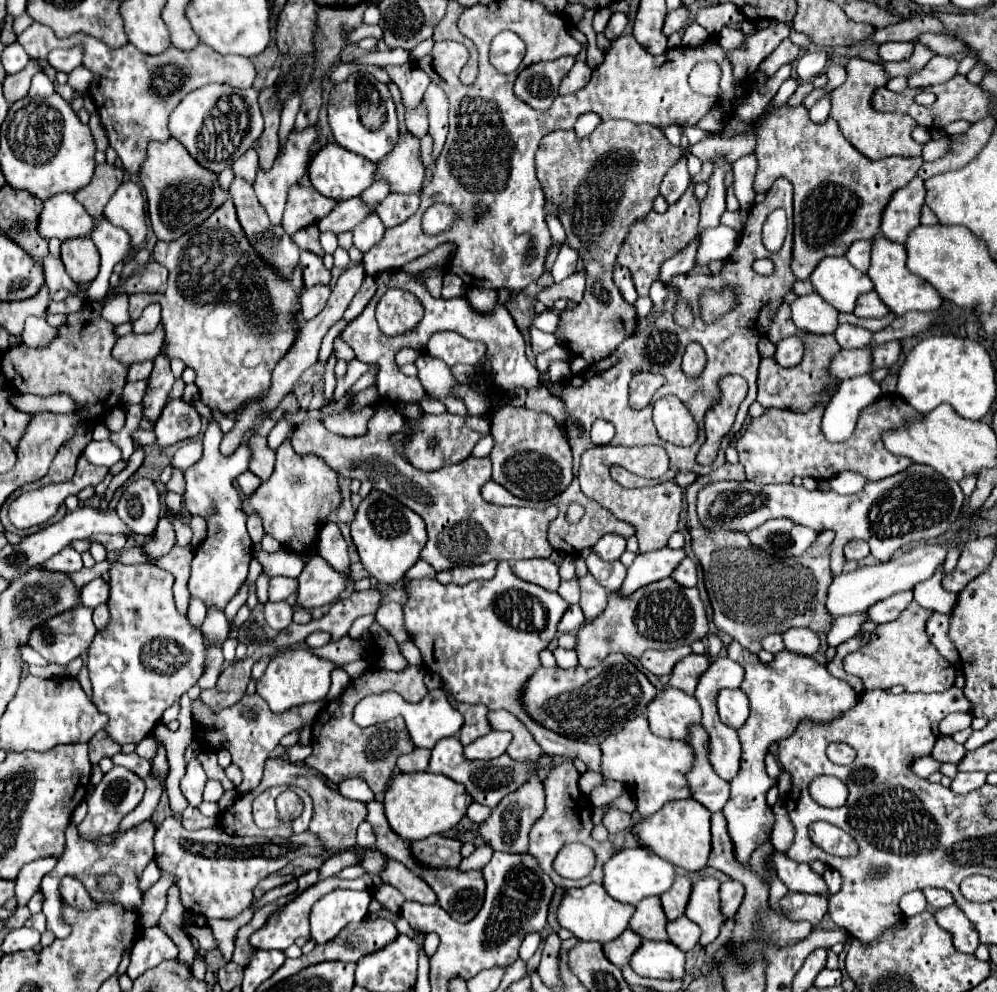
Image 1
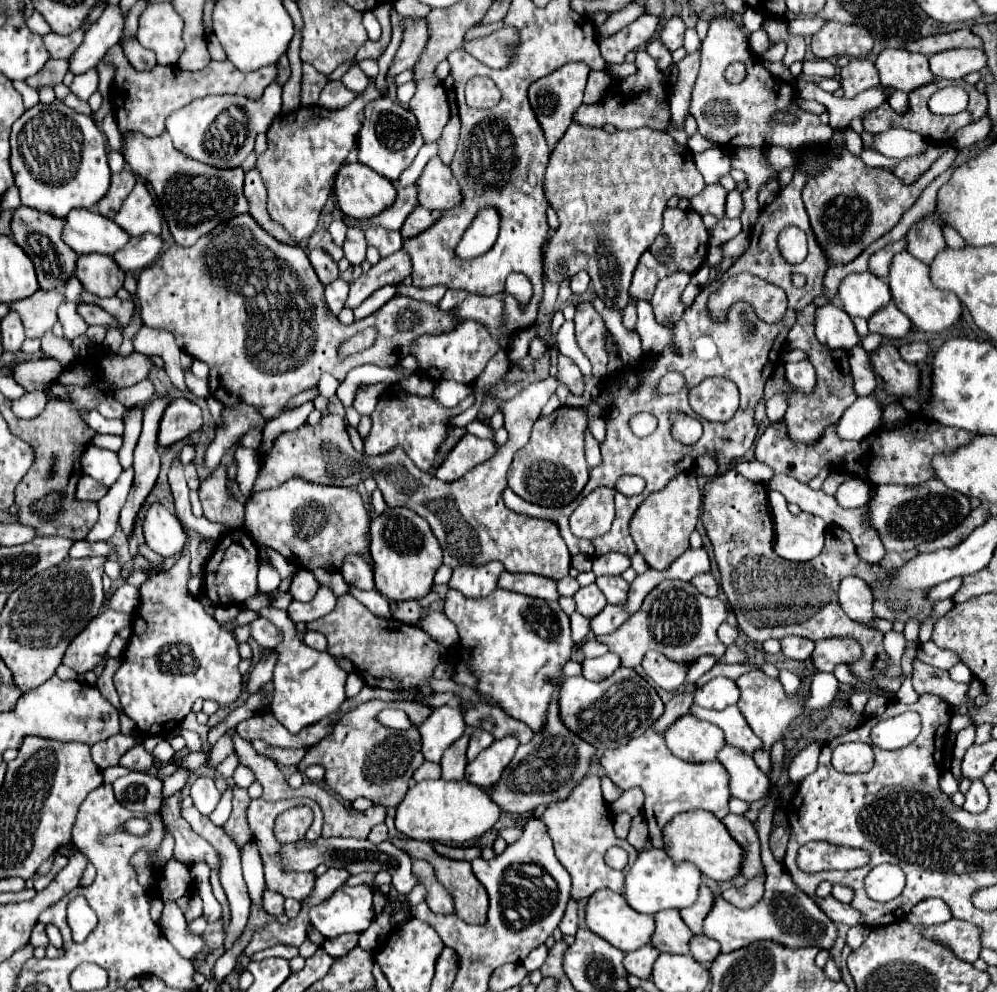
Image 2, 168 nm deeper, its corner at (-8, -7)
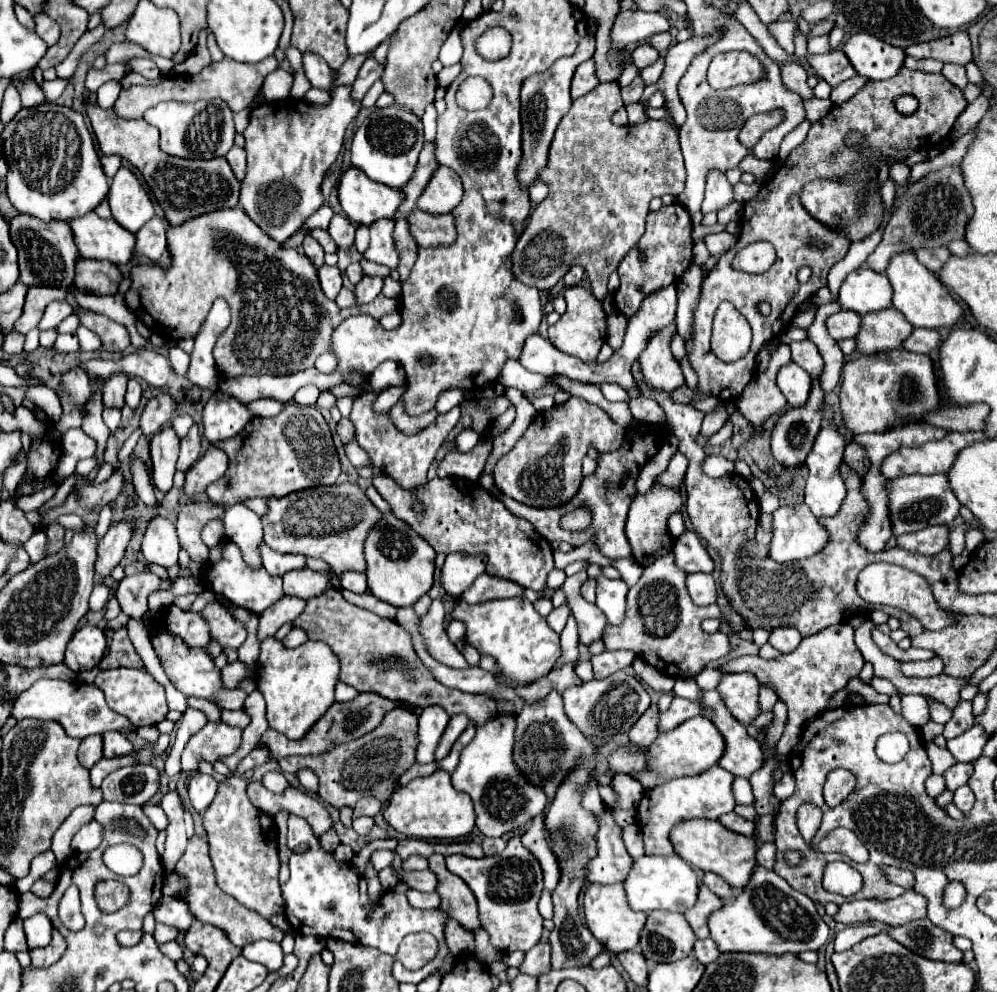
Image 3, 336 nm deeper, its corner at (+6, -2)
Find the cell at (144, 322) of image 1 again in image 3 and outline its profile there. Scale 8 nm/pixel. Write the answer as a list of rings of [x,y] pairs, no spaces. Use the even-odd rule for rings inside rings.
[[[76,310],[76,314],[78,314],[82,326],[86,326],[88,330],[96,332],[102,338],[102,346],[106,350],[122,352],[130,344],[130,336],[128,336],[126,326],[122,326],[102,314],[90,312],[90,310]]]

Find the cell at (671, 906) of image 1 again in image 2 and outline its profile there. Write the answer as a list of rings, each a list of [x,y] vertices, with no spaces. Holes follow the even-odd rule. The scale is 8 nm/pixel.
[[[702,885],[702,887],[700,887],[698,901],[696,901],[694,905],[690,905],[690,907],[686,907],[686,909],[680,911],[682,919],[686,921],[686,925],[690,927],[690,931],[692,931],[694,935],[704,935],[702,923],[704,923],[706,915],[710,913],[712,905],[714,905],[714,899],[716,899],[714,891],[712,891],[708,885]]]

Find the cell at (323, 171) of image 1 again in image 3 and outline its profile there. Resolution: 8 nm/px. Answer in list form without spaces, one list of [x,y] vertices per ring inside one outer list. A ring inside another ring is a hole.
[[[352,166],[340,178],[338,200],[352,222],[370,226],[378,218],[392,218],[404,194],[380,182],[372,182],[362,170]]]

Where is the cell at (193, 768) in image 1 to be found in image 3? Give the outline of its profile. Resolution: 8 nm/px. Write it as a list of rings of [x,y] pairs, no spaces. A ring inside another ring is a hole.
[[[202,772],[192,776],[188,782],[188,800],[194,806],[194,810],[204,812],[212,804],[216,788],[218,788],[218,782],[212,776]]]

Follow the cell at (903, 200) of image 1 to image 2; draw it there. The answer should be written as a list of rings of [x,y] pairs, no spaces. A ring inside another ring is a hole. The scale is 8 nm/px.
[[[928,217],[926,223],[918,221],[908,231],[908,253],[920,259],[922,263],[932,263],[938,251],[946,249],[946,241],[942,237],[942,229]]]

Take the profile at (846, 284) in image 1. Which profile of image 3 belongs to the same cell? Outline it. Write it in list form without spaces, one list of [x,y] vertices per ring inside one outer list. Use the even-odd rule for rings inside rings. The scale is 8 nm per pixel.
[[[862,264],[844,278],[838,302],[842,308],[860,316],[884,310],[892,306],[892,286],[888,286],[888,278],[884,278],[884,274],[878,274]]]

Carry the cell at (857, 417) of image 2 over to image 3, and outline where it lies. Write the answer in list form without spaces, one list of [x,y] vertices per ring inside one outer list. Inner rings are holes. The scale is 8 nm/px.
[[[824,420],[824,426],[820,428],[820,432],[816,436],[814,448],[806,458],[806,466],[808,466],[810,474],[806,480],[804,502],[816,516],[834,516],[846,498],[846,486],[838,474],[838,464],[844,458],[844,448],[846,448],[846,440],[840,436],[838,428],[830,420]]]

